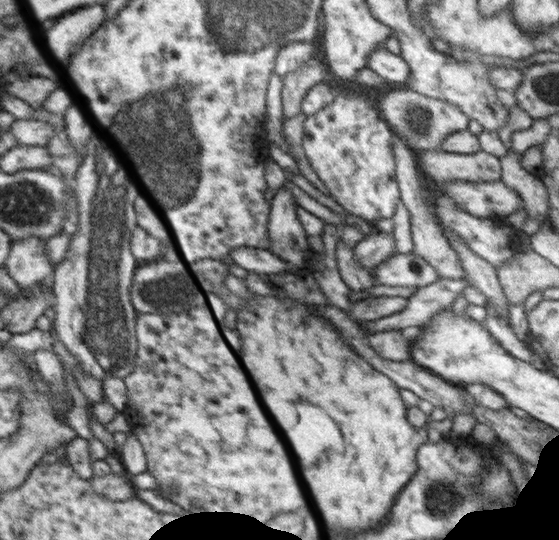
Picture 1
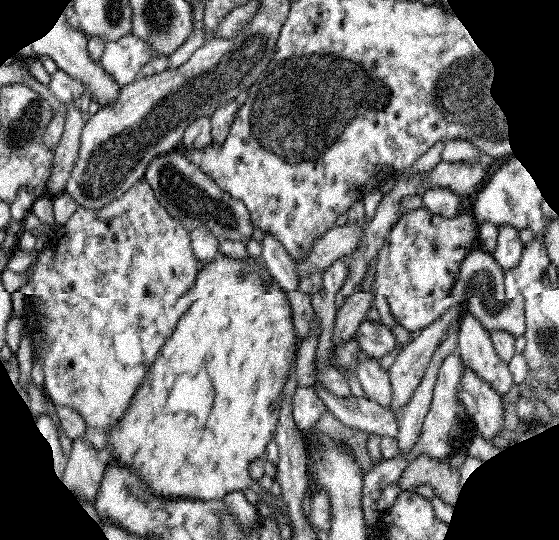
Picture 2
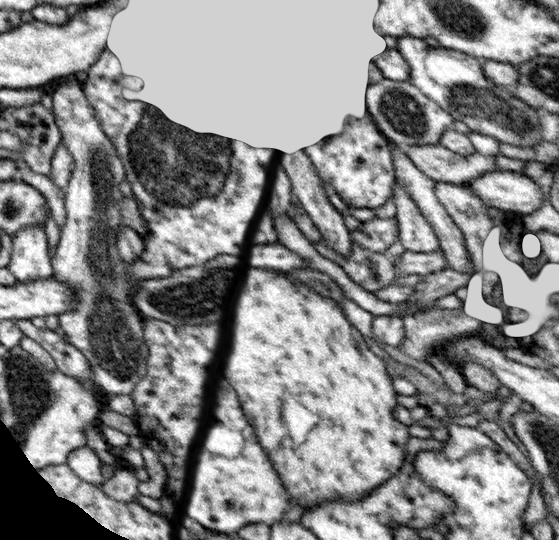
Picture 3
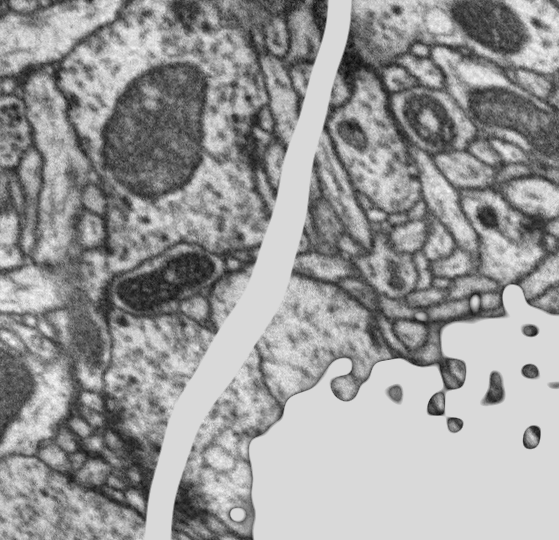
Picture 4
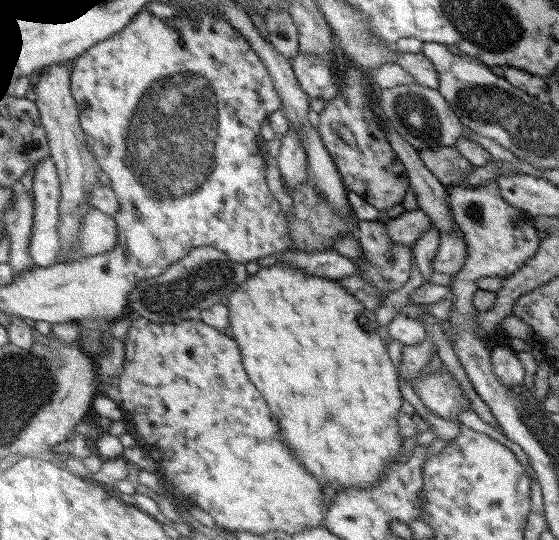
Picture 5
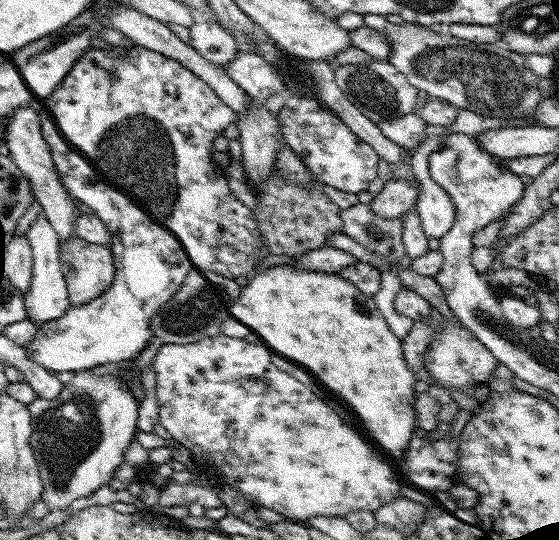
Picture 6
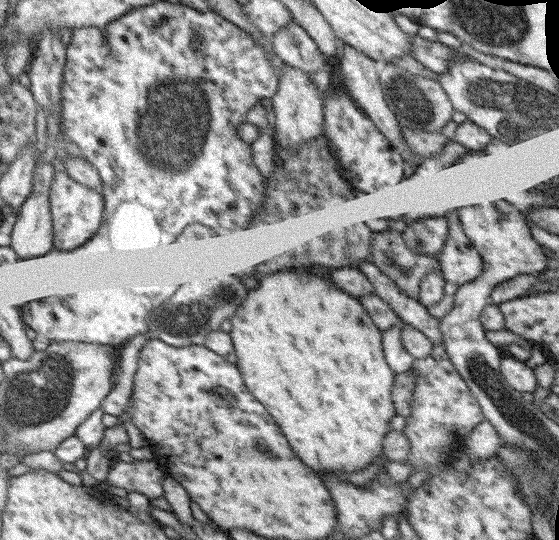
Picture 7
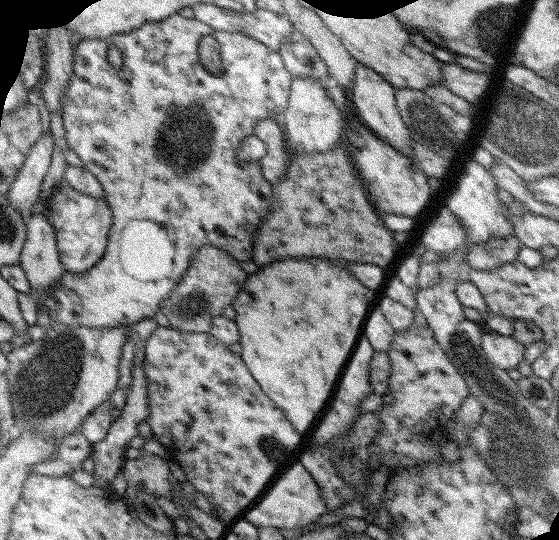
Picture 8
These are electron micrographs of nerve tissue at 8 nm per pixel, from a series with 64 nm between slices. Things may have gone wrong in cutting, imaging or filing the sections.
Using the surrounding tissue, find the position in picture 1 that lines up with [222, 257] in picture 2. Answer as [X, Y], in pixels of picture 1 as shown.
[232, 305]

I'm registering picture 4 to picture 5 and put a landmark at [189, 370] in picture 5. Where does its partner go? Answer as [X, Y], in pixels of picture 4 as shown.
[172, 365]

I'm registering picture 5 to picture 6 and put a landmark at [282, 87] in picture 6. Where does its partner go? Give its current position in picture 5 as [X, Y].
[332, 89]

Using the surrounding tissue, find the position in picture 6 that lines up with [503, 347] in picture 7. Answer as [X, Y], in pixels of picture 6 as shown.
[501, 287]

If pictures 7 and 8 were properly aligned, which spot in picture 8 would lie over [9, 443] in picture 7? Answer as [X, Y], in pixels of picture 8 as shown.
[17, 440]

